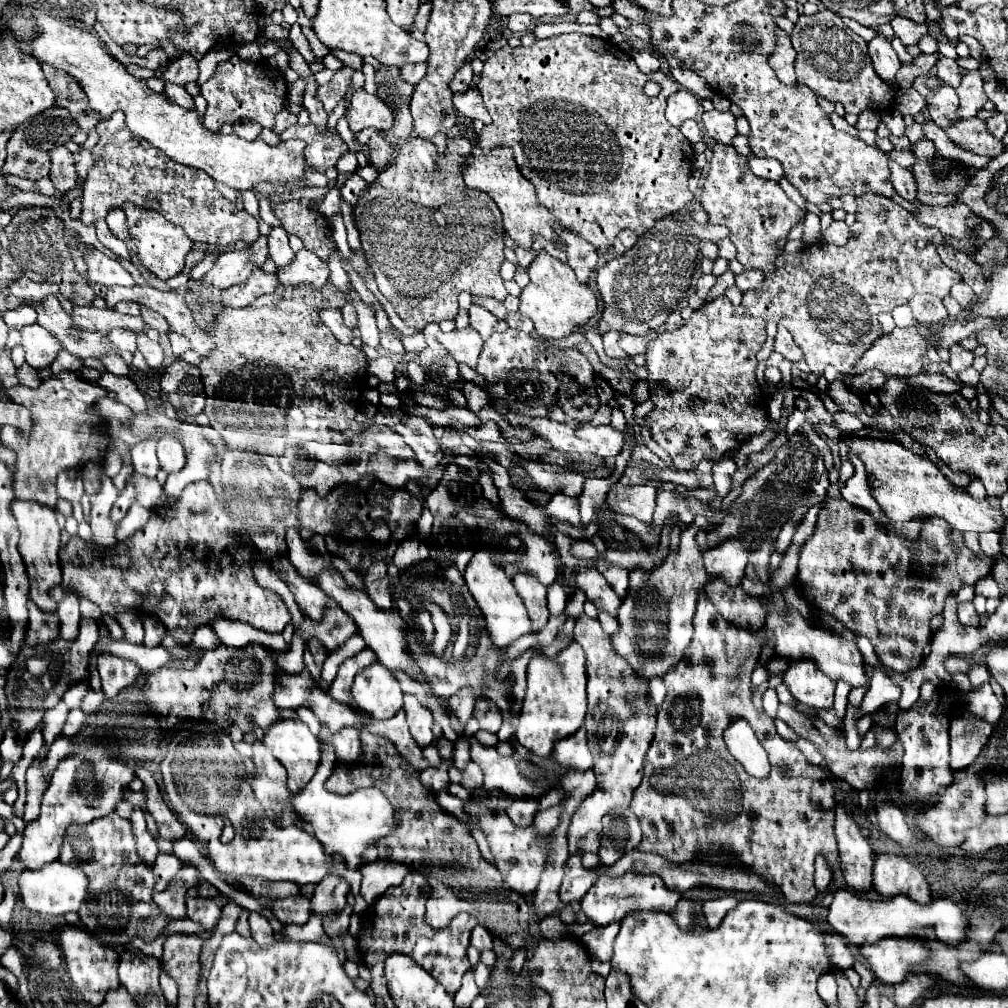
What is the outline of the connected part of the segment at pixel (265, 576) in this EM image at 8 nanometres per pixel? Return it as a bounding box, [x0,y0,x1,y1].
[253,562,304,627]

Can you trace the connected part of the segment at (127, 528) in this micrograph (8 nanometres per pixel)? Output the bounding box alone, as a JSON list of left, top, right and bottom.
[118,503,150,541]

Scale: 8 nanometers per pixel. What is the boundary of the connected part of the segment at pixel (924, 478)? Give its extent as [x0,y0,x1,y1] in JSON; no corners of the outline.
[846,435,1006,533]

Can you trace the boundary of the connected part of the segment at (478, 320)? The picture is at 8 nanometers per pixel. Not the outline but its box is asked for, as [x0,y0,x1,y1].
[470,305,508,341]

